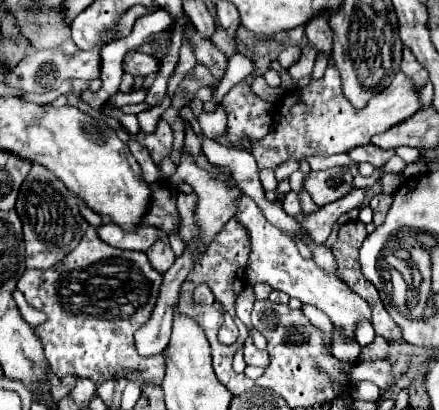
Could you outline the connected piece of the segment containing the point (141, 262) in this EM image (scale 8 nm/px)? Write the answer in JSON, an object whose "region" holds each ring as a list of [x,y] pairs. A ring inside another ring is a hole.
{"region":[[[89,228],[89,232],[83,236],[79,246],[63,258],[63,262],[55,264],[49,270],[25,270],[25,274],[17,282],[17,290],[23,292],[25,300],[45,312],[49,320],[41,326],[37,326],[37,334],[43,340],[45,356],[51,364],[51,370],[55,376],[63,378],[67,374],[75,374],[77,378],[89,378],[95,384],[101,384],[105,380],[133,380],[139,386],[145,384],[157,384],[161,386],[161,380],[165,376],[165,354],[143,358],[139,356],[133,334],[137,328],[149,320],[157,296],[159,286],[163,282],[163,276],[151,268],[145,252],[129,252],[119,250],[109,244],[105,244],[97,236],[97,228]]]}

